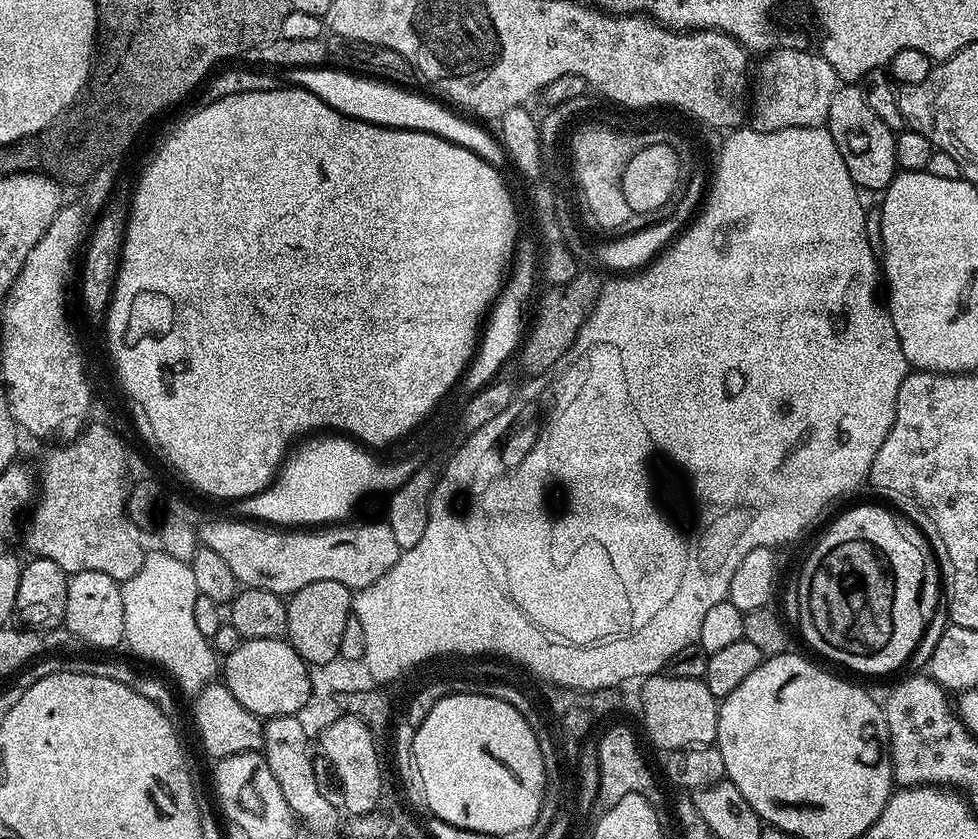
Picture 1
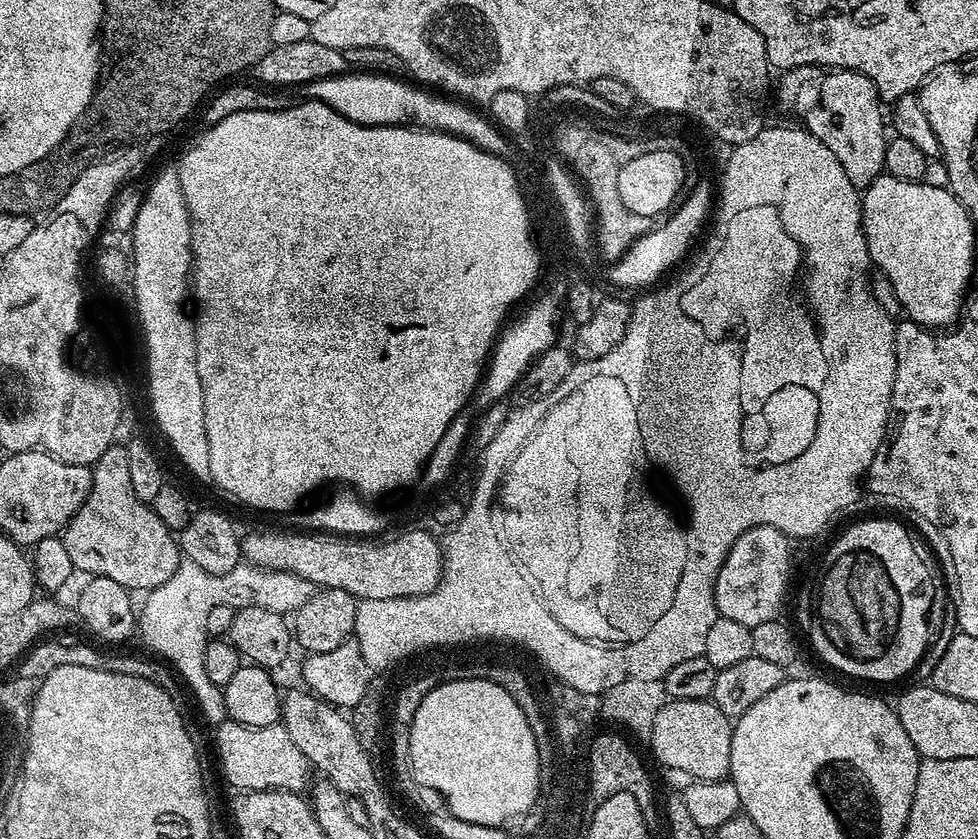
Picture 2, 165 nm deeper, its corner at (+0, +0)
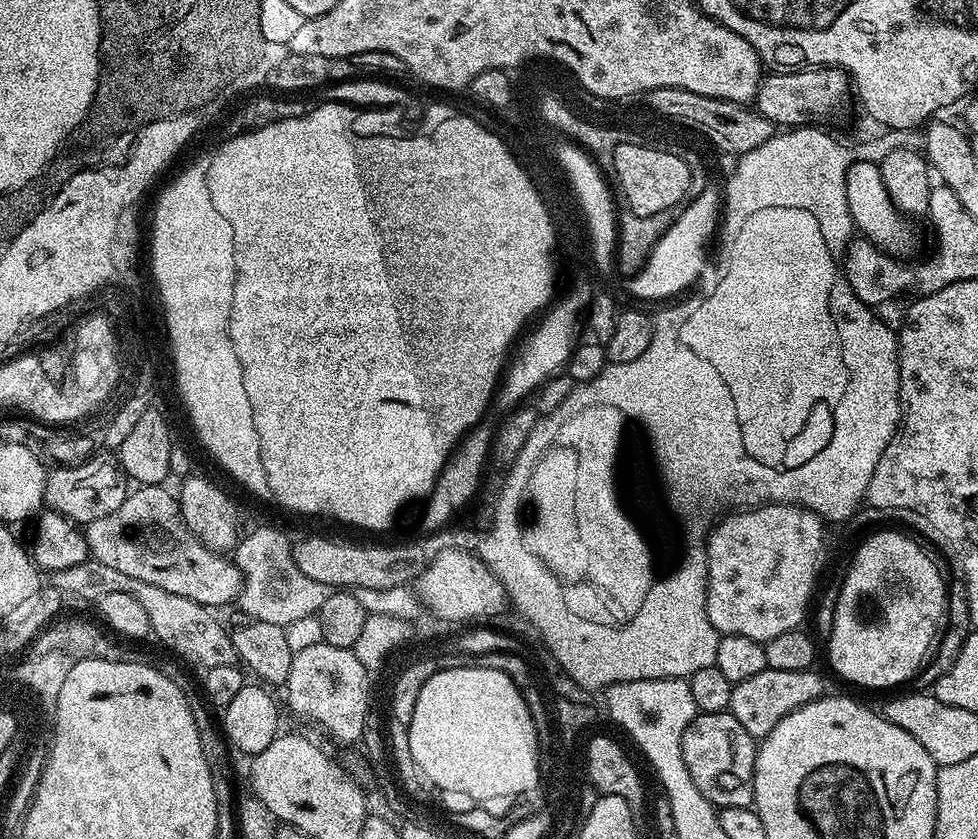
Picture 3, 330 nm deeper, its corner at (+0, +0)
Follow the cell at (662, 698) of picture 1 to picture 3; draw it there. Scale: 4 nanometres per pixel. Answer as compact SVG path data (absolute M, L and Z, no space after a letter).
M727 710L697 714L682 734L682 758L686 762L686 770L690 770L694 786L698 786L698 790L717 809L753 807L752 774L757 747L757 741L742 730L742 722Z

